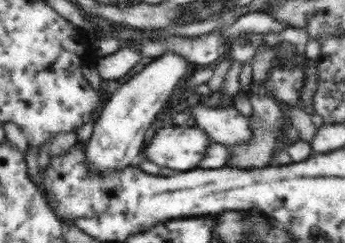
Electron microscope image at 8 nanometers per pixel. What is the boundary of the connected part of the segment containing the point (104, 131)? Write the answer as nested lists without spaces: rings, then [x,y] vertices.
[[[168,52],[167,55],[153,60],[113,94],[108,95],[101,114],[92,122],[92,135],[86,144],[86,159],[92,170],[100,174],[113,174],[117,170],[123,170],[125,166],[131,166],[135,156],[142,153],[145,132],[162,111],[173,90],[179,86],[179,82],[186,78],[185,70],[189,63],[181,55]]]

